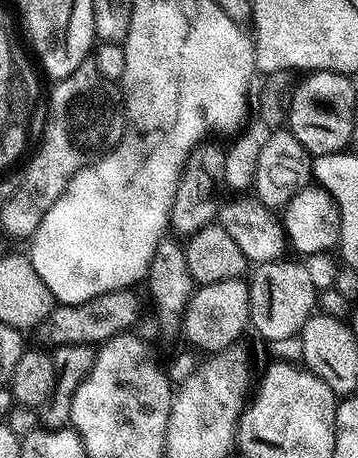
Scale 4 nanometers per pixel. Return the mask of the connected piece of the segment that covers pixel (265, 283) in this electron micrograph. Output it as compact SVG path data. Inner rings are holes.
M289 258L258 263L252 269L249 285L249 322L265 340L289 340L300 333L302 326L314 315L313 303L317 288L313 276L301 264Z

